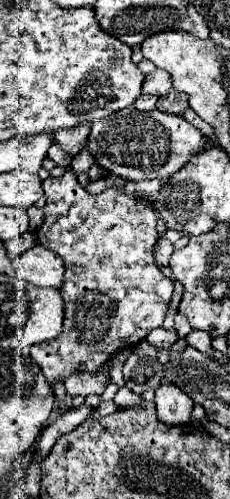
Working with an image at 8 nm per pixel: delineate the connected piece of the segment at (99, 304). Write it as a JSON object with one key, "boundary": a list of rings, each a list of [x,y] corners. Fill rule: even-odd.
{"boundary":[[[66,171],[62,177],[44,179],[42,189],[46,195],[46,205],[42,209],[44,223],[38,231],[38,243],[56,251],[64,261],[66,273],[60,295],[66,303],[66,317],[64,331],[52,341],[34,345],[30,355],[42,369],[48,383],[54,383],[58,377],[68,377],[80,371],[96,371],[114,353],[138,345],[152,329],[162,327],[172,301],[174,283],[162,275],[154,261],[154,245],[158,243],[158,217],[148,197],[124,193],[120,187],[106,187],[102,193],[90,195],[78,183],[74,171]]]}

